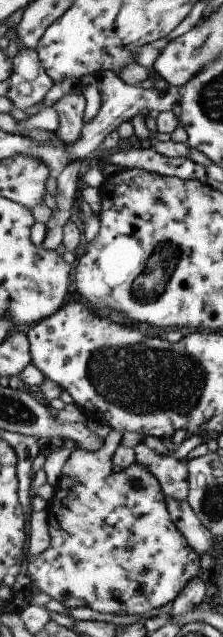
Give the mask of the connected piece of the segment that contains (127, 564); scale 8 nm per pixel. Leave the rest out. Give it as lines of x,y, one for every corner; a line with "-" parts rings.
111,429
105,438
104,447
100,451
84,451
83,449
74,450
70,459
66,461
66,465
62,471
61,484
54,488
54,494
46,505
46,510
49,517
50,535
52,541
50,547
40,553
40,555
31,555
27,557
27,571
30,579
35,584
35,587
40,592
45,592
53,599
59,601
65,607
91,607
96,611
110,615
129,615
129,616
146,616
154,609
162,609
170,603
174,603
176,599
181,597
182,591
189,586
190,581
194,577
199,577
202,573
201,555
190,545
186,536
178,529
174,523
173,516
170,515
168,505
166,505
166,497
158,478
144,464
133,463
126,469
121,469
119,472
112,472
112,457
116,453
116,449
122,443
123,432
117,429

